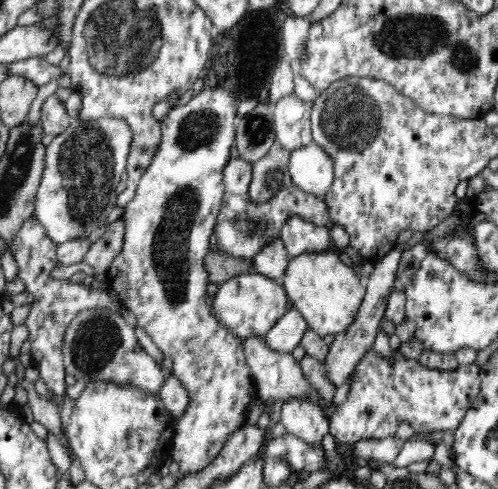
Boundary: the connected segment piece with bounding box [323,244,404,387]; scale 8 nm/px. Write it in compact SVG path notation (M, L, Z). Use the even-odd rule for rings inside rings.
M396 244L395 248L390 250L387 256L384 256L380 261L374 262L373 270L370 277L366 280L364 298L359 312L356 314L355 322L344 332L335 335L335 339L329 345L327 357L323 360L323 367L325 368L328 380L336 387L342 386L353 370L356 368L357 362L367 353L367 350L372 349L376 333L381 329L381 322L384 320L385 311L390 289L396 278L396 270L404 251L403 245Z

